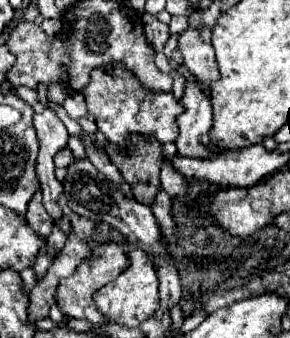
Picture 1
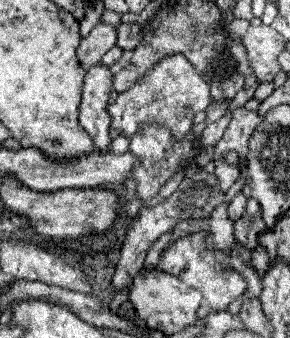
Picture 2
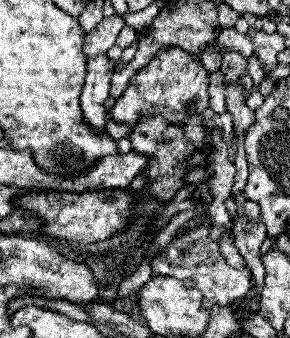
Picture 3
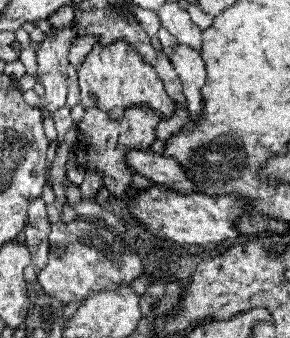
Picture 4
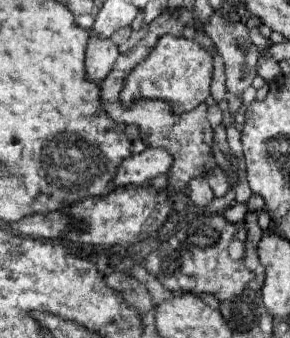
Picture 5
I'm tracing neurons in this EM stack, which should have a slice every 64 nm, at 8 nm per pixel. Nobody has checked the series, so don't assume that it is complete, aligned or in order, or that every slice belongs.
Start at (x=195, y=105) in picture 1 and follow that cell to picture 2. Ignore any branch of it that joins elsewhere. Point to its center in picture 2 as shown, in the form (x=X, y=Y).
(x=94, y=119)

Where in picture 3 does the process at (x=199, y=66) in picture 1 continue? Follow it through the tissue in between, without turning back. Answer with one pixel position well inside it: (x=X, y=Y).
(x=101, y=39)

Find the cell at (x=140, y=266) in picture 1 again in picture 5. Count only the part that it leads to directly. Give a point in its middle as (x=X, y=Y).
(x=186, y=319)

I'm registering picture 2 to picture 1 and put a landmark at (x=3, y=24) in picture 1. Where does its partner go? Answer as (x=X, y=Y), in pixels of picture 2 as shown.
(x=286, y=24)

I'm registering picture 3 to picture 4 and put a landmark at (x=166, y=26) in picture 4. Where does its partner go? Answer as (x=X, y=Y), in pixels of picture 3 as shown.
(x=123, y=26)

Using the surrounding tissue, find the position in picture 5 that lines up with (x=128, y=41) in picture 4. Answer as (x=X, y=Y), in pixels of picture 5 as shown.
(x=161, y=41)

